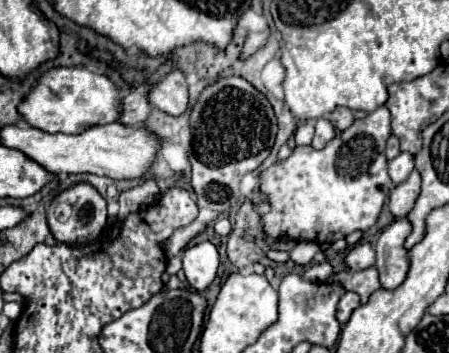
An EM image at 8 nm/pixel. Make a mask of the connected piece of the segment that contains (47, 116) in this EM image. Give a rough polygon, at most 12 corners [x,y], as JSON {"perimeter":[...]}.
{"perimeter":[[52,68],[18,106],[30,126],[80,134],[120,118],[118,88]]}

